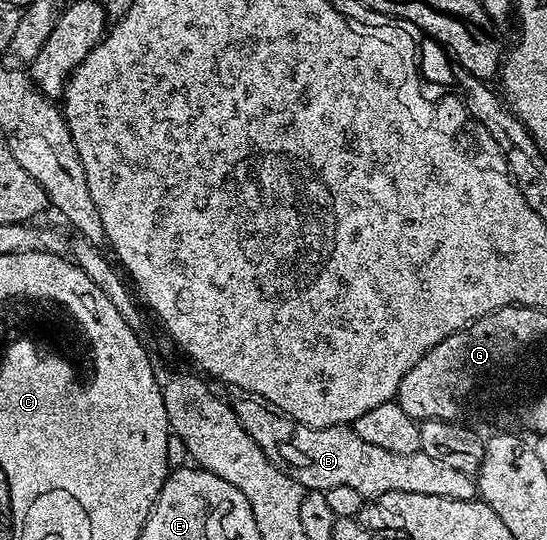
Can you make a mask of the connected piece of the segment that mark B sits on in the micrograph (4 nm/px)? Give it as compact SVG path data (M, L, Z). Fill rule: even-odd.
M299 425L294 435L282 446L282 458L290 477L295 478L306 490L323 492L336 488L334 482L342 482L344 488L356 488L363 499L384 496L384 492L417 492L420 495L436 495L456 500L471 500L476 494L476 482L471 475L430 457L425 451L406 453L388 452L368 440L356 436L353 425L312 428Z

